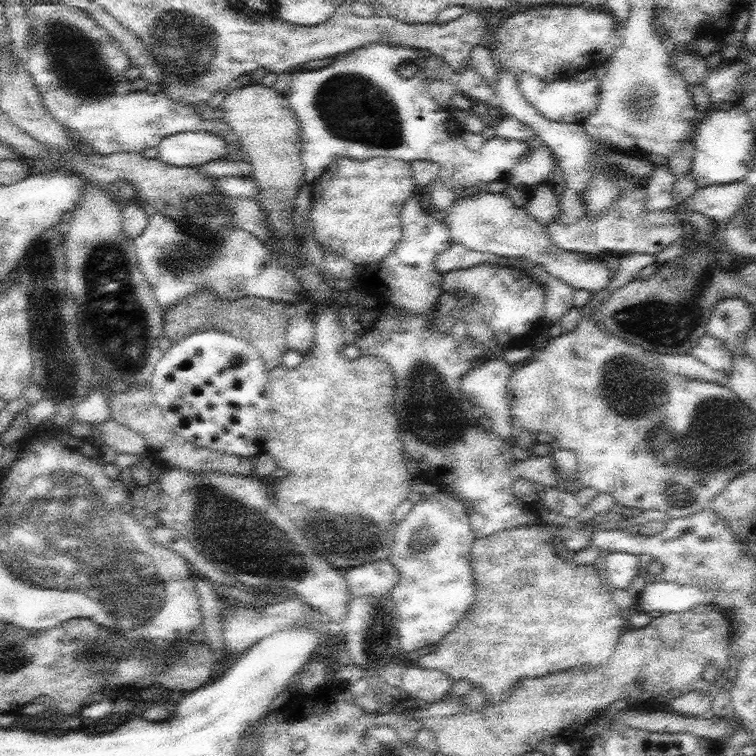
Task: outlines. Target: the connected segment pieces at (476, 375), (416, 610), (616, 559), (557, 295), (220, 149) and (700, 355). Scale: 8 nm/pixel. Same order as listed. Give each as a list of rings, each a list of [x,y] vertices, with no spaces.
[[[488,356],[483,365],[468,372],[461,382],[461,388],[466,393],[466,396],[477,407],[477,411],[490,418],[494,432],[504,440],[512,441],[515,435],[509,407],[510,403],[507,395],[508,383],[510,382],[514,370],[524,363],[525,362],[511,364],[502,357]]]
[[[438,492],[435,495],[430,495],[426,500],[418,501],[412,510],[404,517],[403,520],[397,524],[394,546],[391,550],[390,556],[387,558],[398,571],[399,579],[394,588],[391,588],[391,599],[396,603],[398,623],[397,634],[400,638],[400,645],[403,653],[414,652],[430,645],[436,645],[444,636],[448,636],[448,632],[464,618],[464,614],[468,614],[468,610],[475,603],[476,585],[474,580],[474,569],[470,562],[471,550],[475,541],[475,536],[470,524],[468,507],[465,502],[462,502],[458,497],[453,494],[446,494]]]
[[[611,552],[602,562],[603,574],[609,578],[613,588],[628,589],[636,577],[638,571],[639,556],[628,552]]]
[[[478,252],[482,256],[482,262],[491,264],[500,263],[501,265],[515,265],[523,268],[532,279],[537,279],[547,289],[545,318],[549,326],[560,323],[562,317],[574,307],[575,289],[566,284],[564,280],[556,278],[546,272],[544,266],[534,265],[527,260],[521,260],[516,257],[506,258],[489,252]]]
[[[199,130],[174,134],[158,145],[158,158],[178,167],[198,167],[224,159],[228,146],[224,138]]]
[[[706,333],[700,338],[696,346],[691,348],[691,353],[714,370],[721,370],[728,376],[732,372],[732,353],[724,346],[724,343],[711,334]]]

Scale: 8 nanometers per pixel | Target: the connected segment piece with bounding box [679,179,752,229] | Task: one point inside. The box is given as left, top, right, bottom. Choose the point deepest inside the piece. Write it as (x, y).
(718, 202)

